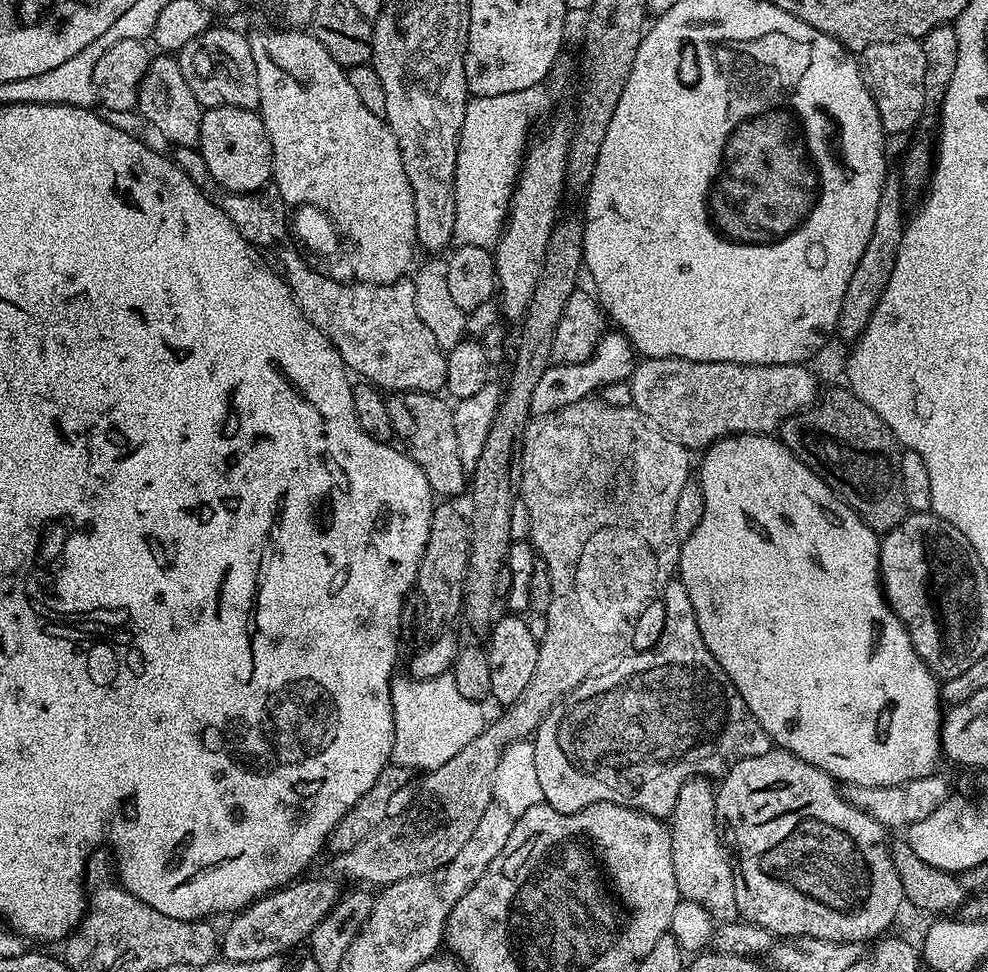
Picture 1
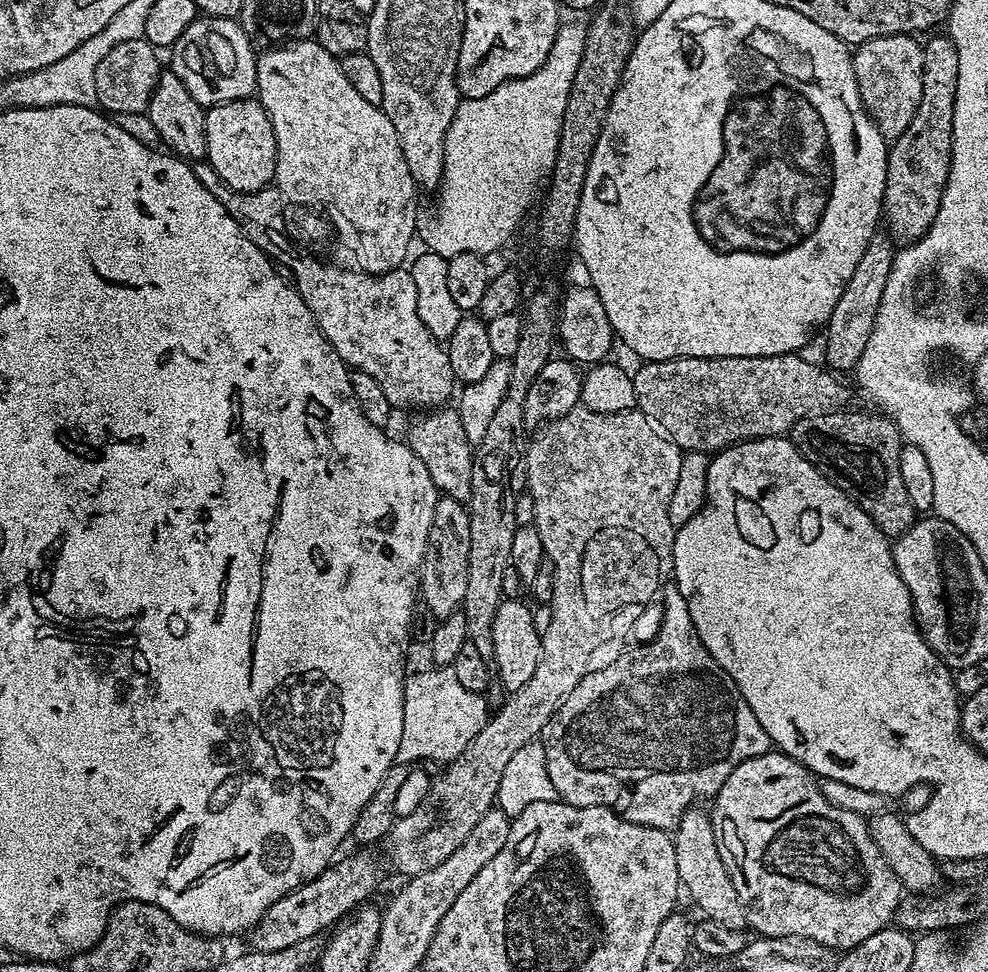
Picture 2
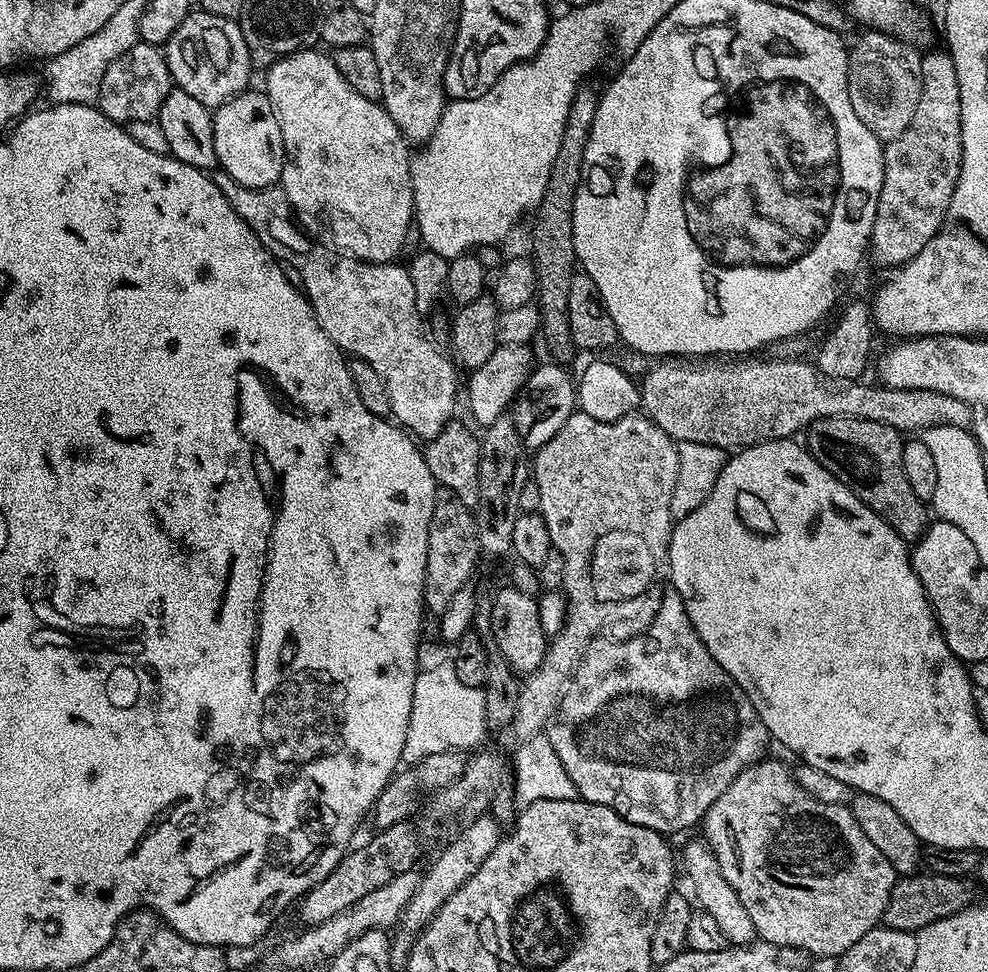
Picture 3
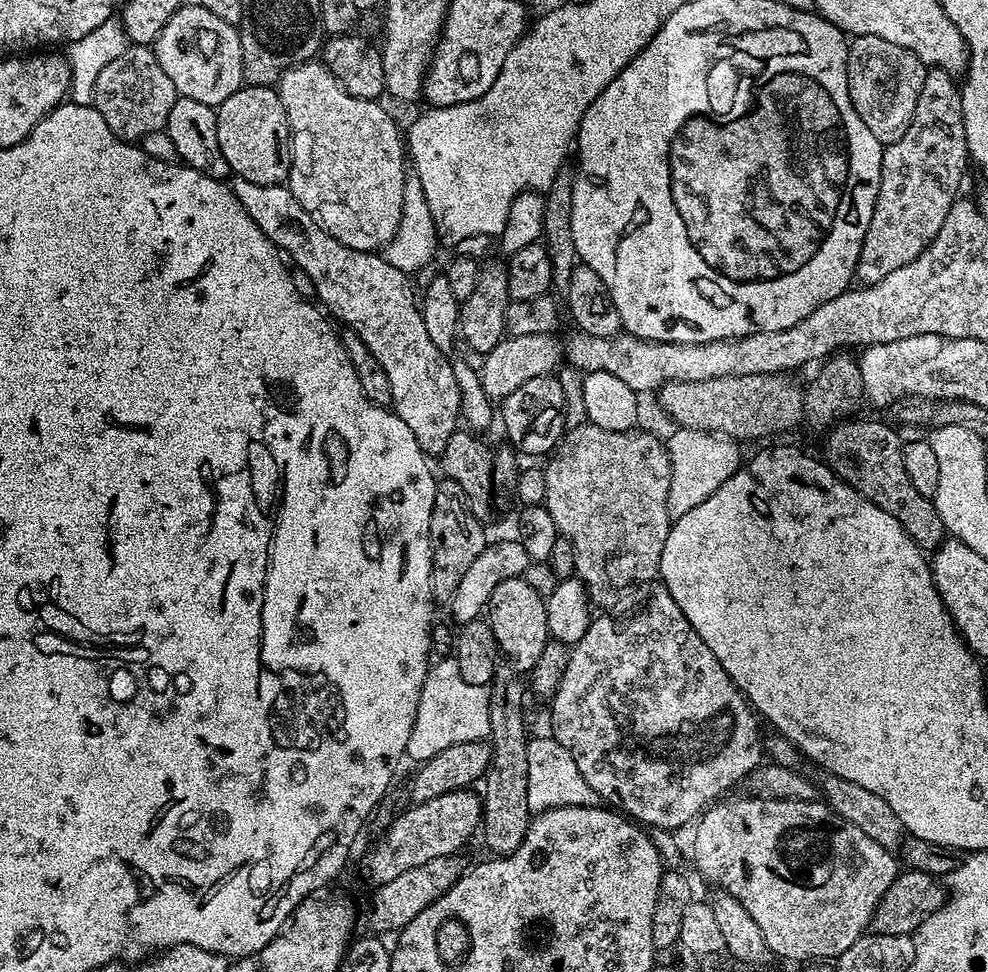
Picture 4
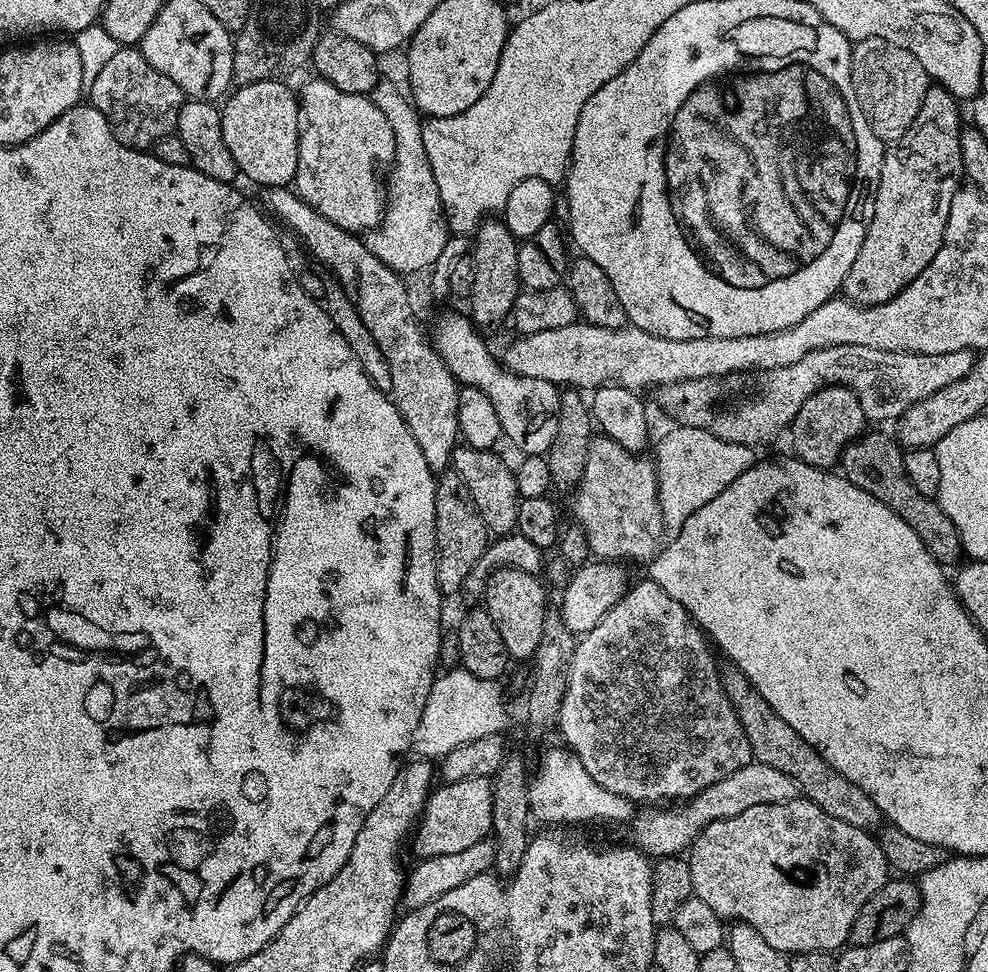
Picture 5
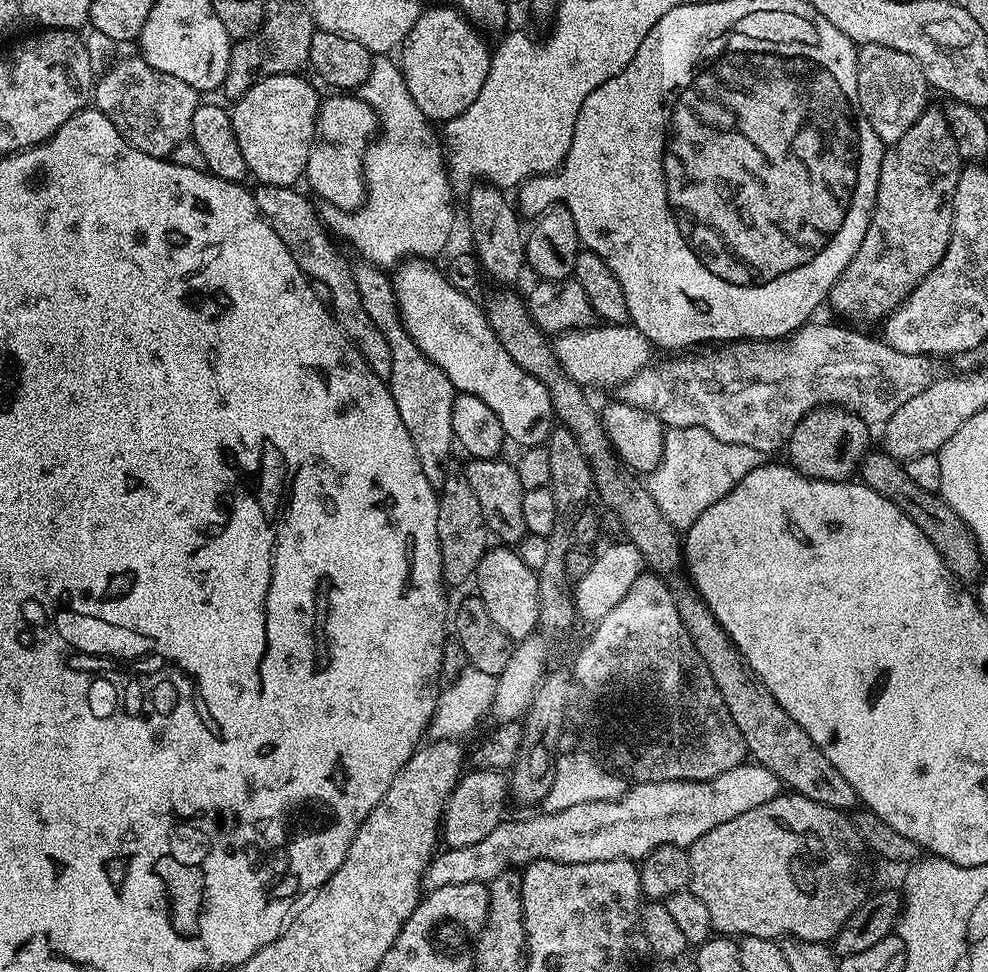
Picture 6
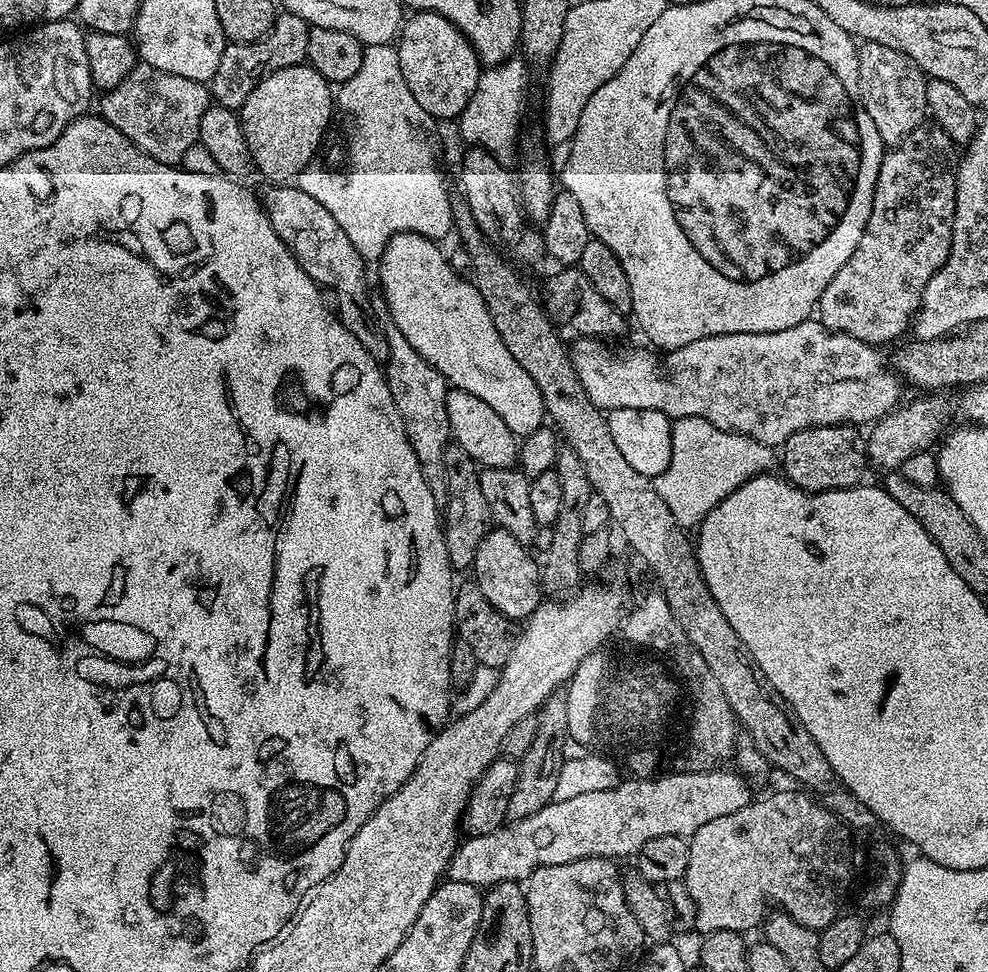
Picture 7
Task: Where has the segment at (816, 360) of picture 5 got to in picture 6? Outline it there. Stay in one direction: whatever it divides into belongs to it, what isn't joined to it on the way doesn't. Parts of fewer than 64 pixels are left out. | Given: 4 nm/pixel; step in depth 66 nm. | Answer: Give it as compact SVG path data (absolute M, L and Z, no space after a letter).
M809 322L796 329L783 342L732 342L721 347L724 348L721 352L708 352L705 356L684 354L681 360L653 363L619 385L618 392L629 409L656 416L665 429L698 426L710 430L710 434L722 442L754 446L754 450L771 454L779 448L781 451L790 434L794 434L794 426L818 407L847 408L869 426L883 426L898 406L914 398L914 394L922 394L922 390L937 379L933 357L902 354L883 339L863 336L852 326L842 328L838 324L816 323Z

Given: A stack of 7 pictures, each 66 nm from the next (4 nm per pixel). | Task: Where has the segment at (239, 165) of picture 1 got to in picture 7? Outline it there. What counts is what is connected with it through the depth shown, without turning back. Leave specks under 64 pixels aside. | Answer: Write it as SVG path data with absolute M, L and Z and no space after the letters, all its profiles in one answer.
M307 62L290 66L286 70L270 73L254 86L250 98L238 109L242 134L246 134L246 146L252 155L255 171L261 172L268 182L292 182L313 163L316 151L324 140L324 131L332 120L334 112L334 88L318 70Z

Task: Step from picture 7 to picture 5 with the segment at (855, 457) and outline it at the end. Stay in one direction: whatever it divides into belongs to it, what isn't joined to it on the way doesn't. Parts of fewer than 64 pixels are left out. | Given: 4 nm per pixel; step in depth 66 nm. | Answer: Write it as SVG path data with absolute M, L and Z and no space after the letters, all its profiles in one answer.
M829 384L827 388L819 388L806 402L802 402L802 410L792 419L792 448L795 459L804 460L815 468L835 469L848 445L866 431L866 417L862 410L862 402L854 394L852 388L843 384Z

